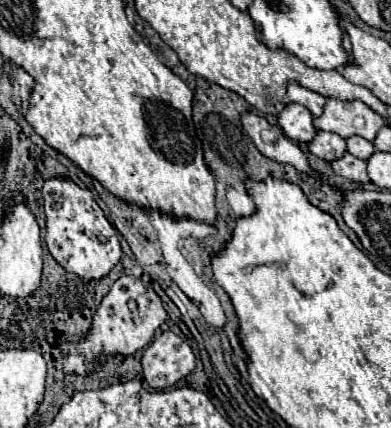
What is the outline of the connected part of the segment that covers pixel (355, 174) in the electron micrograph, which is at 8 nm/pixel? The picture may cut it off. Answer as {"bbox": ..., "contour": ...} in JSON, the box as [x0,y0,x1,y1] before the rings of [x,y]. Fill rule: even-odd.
{"bbox":[333,153,369,183],"contour":[[[345,153],[339,161],[333,161],[333,171],[337,175],[341,175],[343,179],[347,181],[355,181],[355,183],[369,183],[369,177],[367,177],[367,163],[357,159],[355,155],[351,153]]]}

